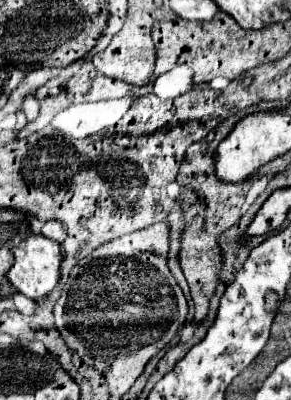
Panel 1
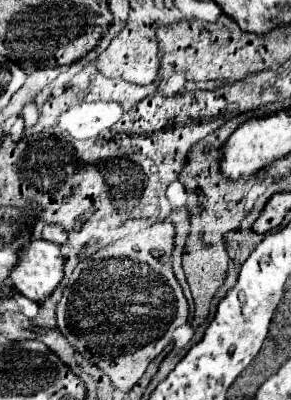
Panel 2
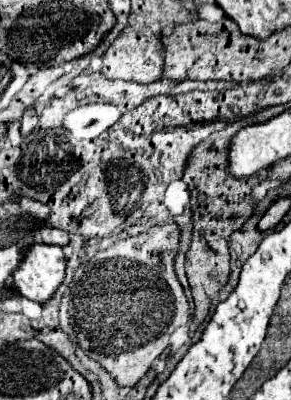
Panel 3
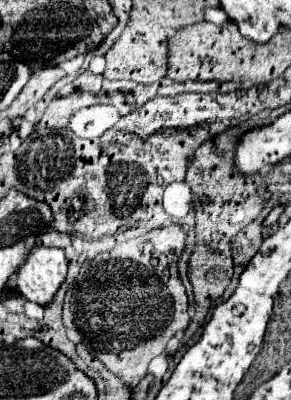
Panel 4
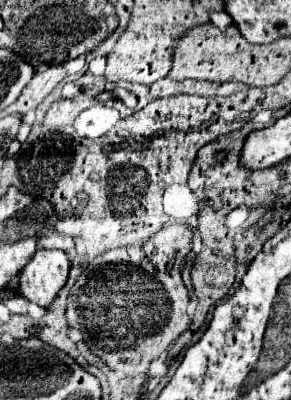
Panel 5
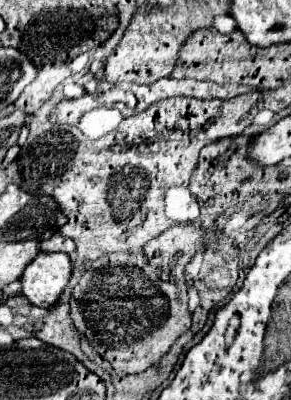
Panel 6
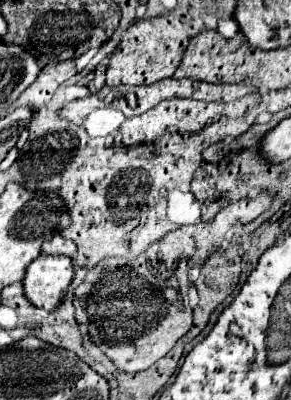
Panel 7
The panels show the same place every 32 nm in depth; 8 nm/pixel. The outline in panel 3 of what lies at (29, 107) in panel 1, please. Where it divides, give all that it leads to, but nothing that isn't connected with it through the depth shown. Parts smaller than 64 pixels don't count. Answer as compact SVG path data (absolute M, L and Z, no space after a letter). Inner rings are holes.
M27 108L24 111L24 114L20 119L20 121L21 121L21 129L20 129L21 134L22 136L27 136L37 125L38 117L35 115L34 110L32 110L31 108Z

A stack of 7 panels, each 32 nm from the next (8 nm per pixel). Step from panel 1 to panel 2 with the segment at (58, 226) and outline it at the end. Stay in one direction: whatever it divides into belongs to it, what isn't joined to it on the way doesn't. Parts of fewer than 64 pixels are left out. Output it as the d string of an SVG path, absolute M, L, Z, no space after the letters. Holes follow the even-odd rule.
M46 224L44 230L42 230L42 238L48 240L48 242L54 242L54 244L64 244L66 238L68 238L68 234L58 224Z

